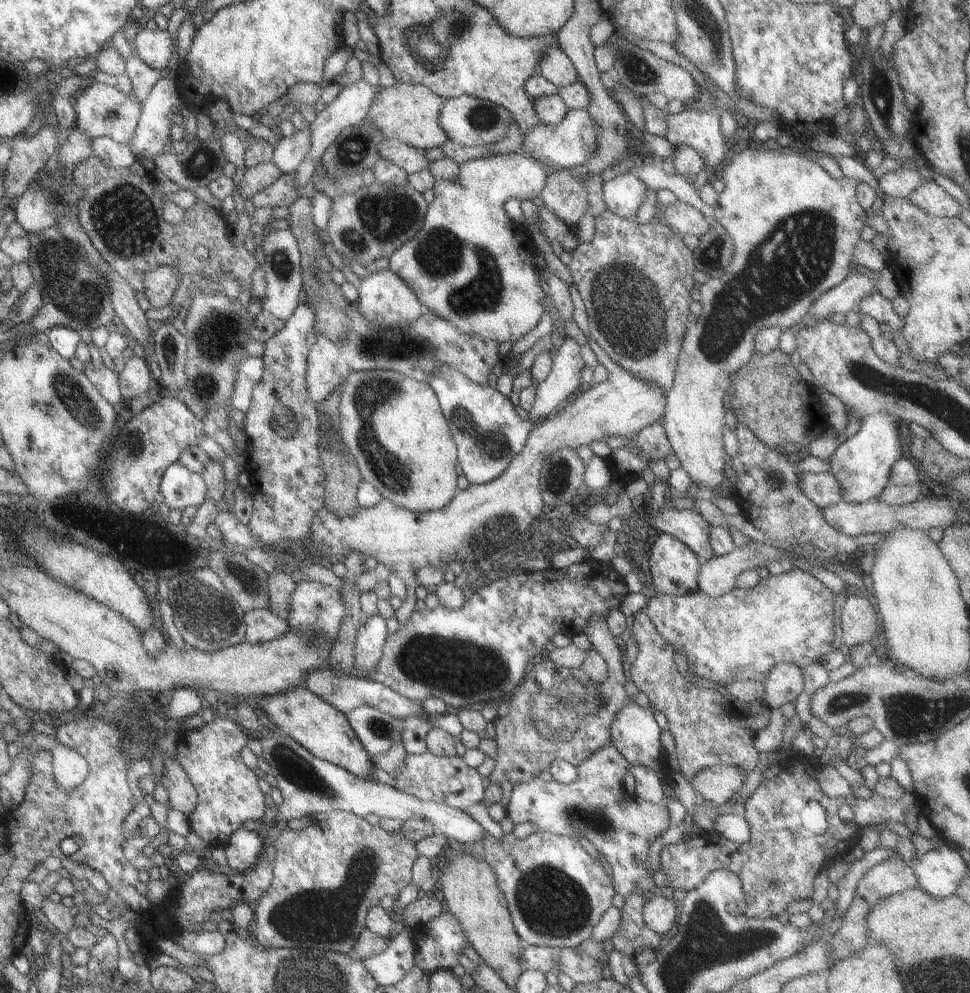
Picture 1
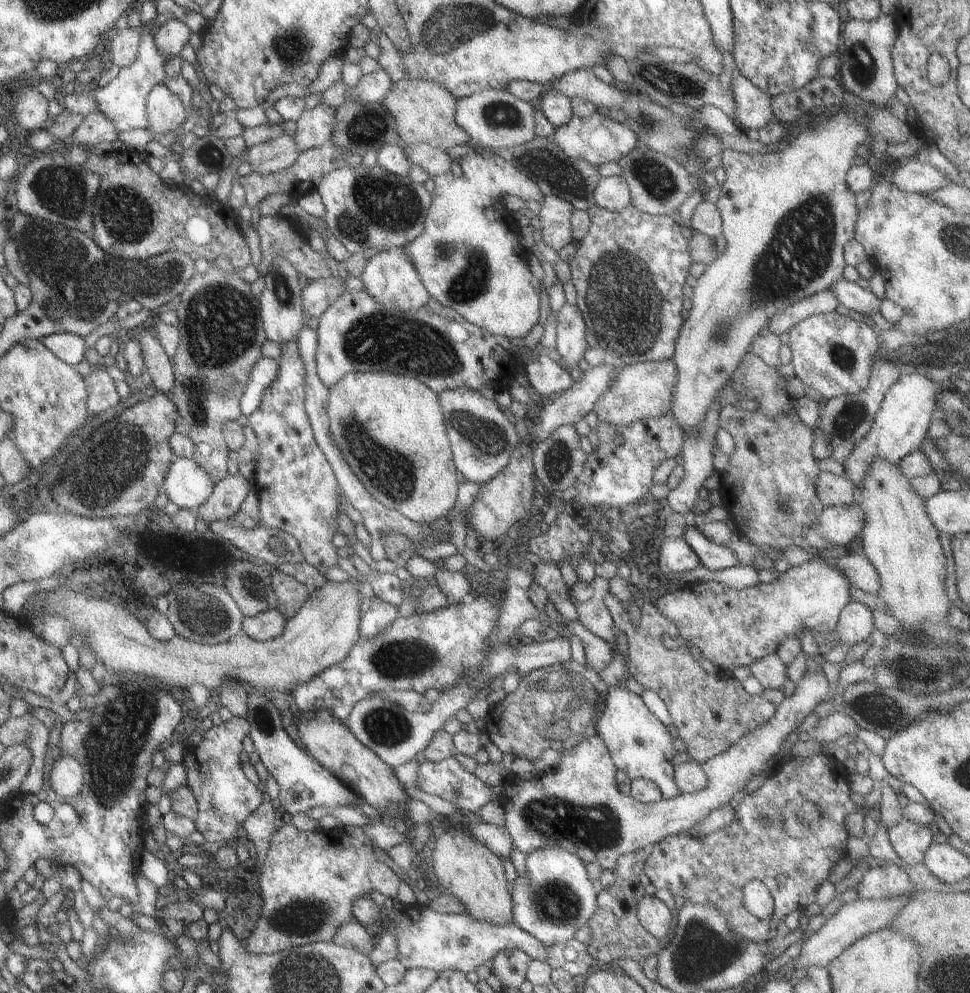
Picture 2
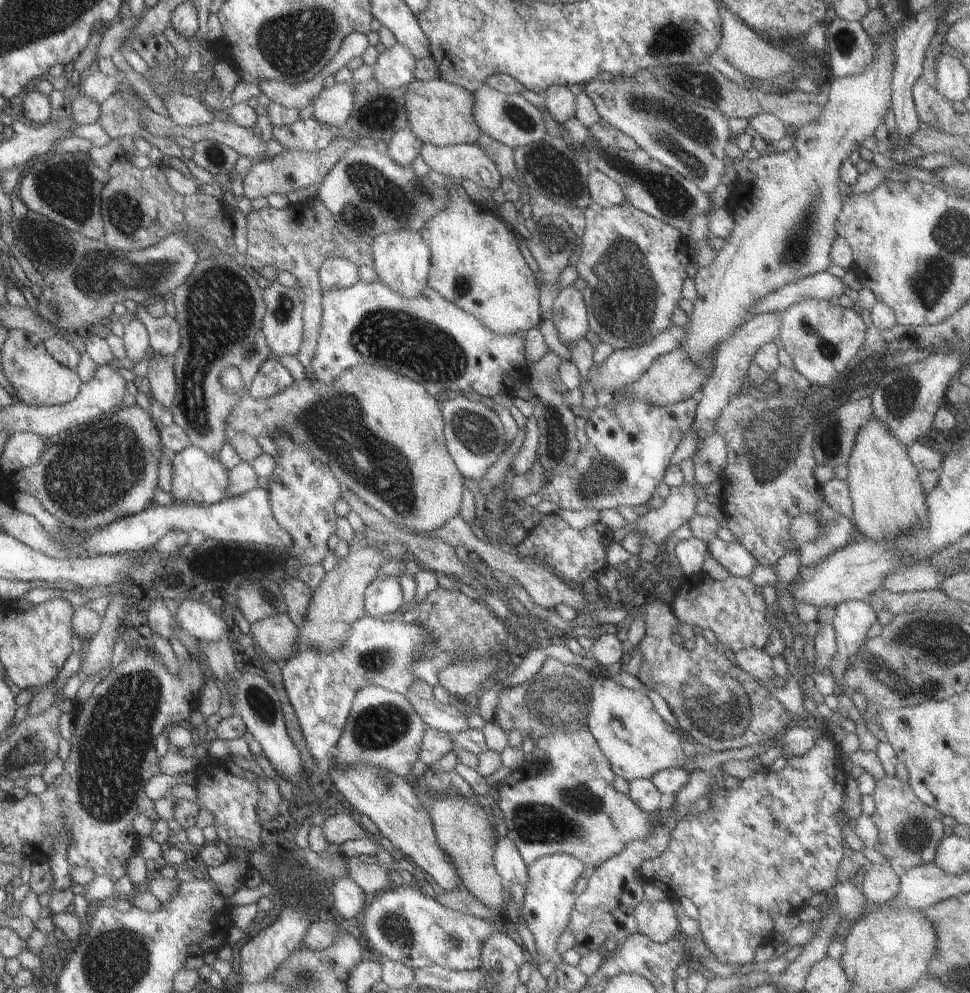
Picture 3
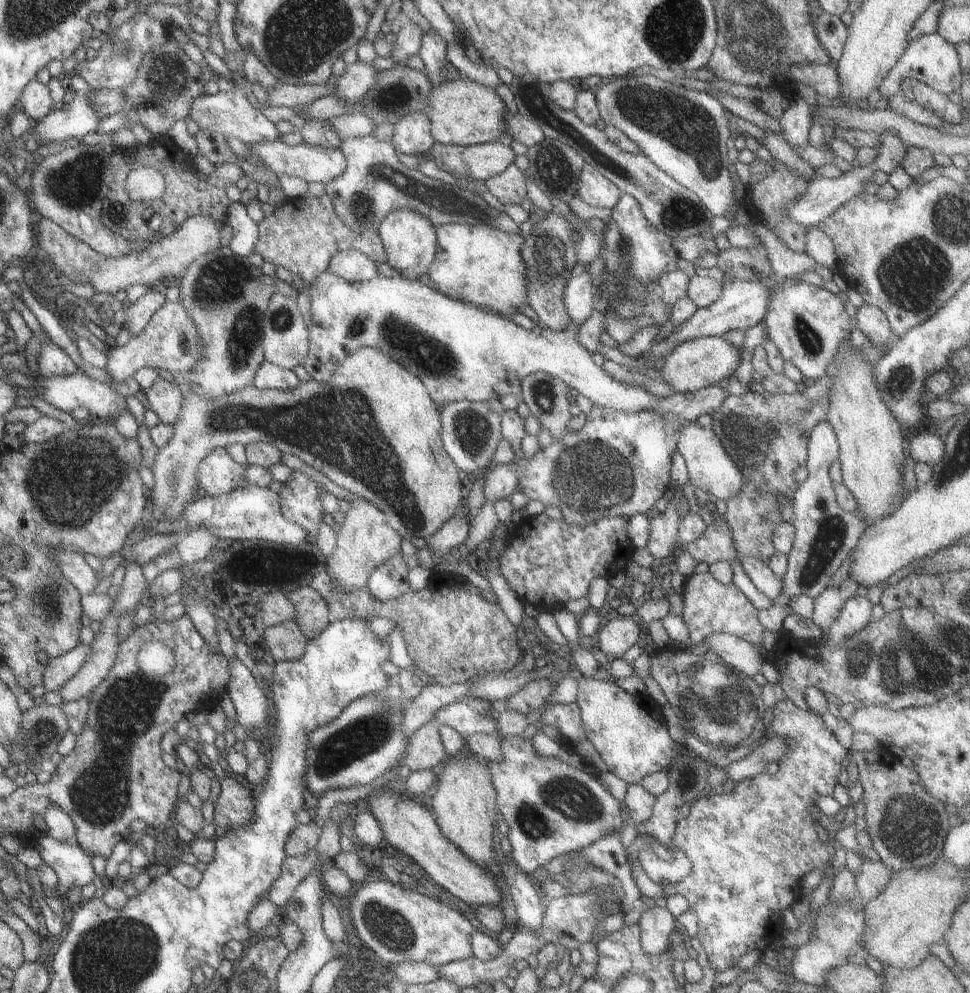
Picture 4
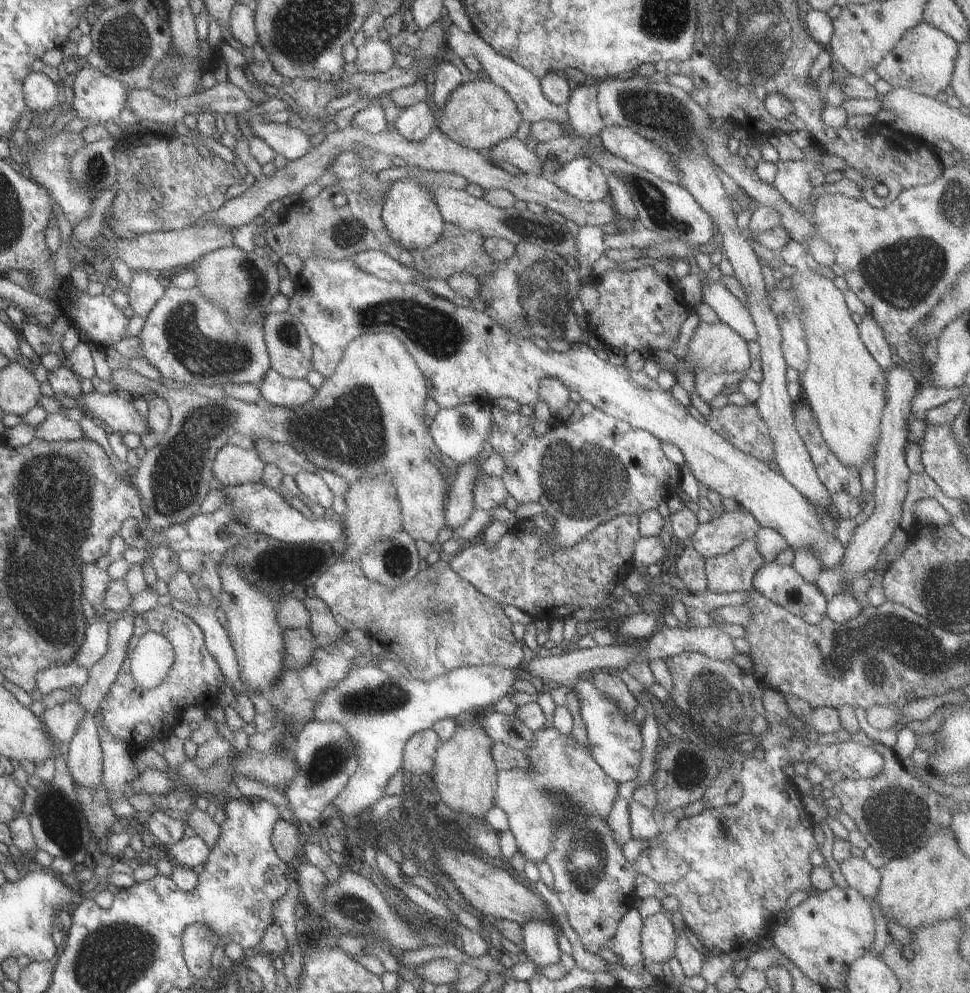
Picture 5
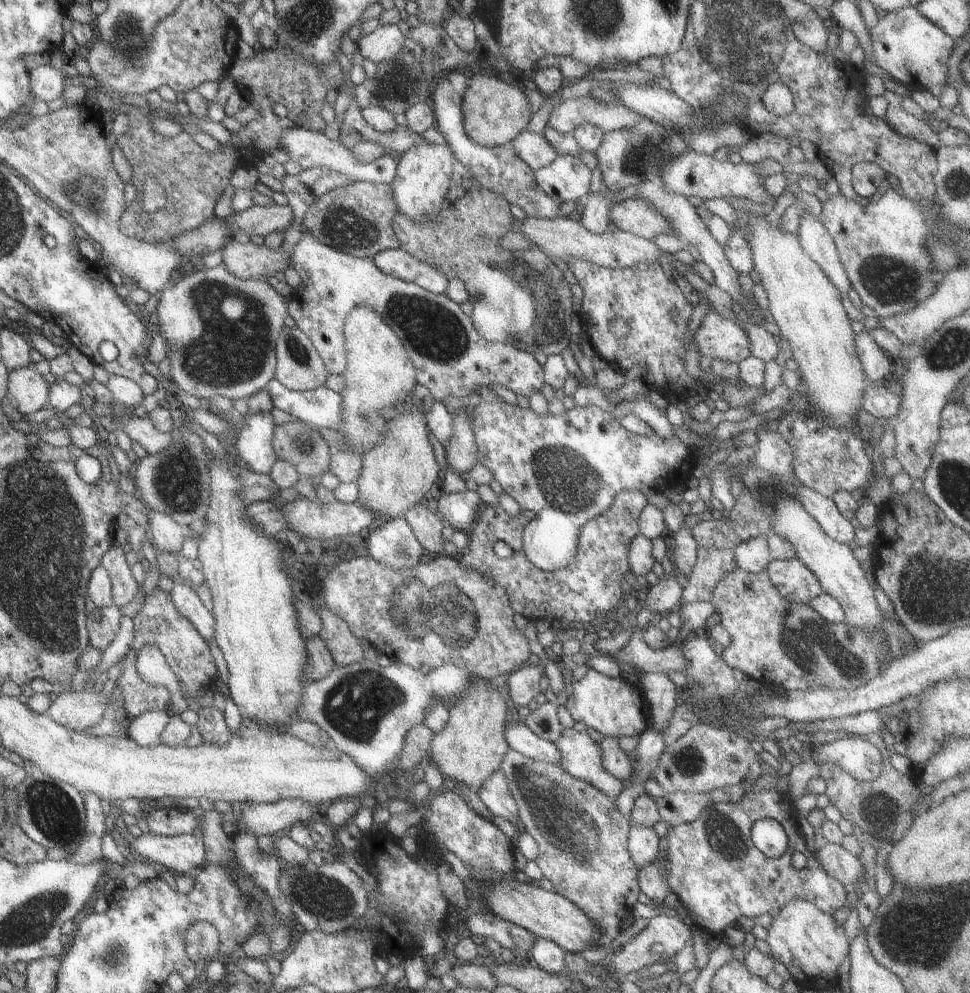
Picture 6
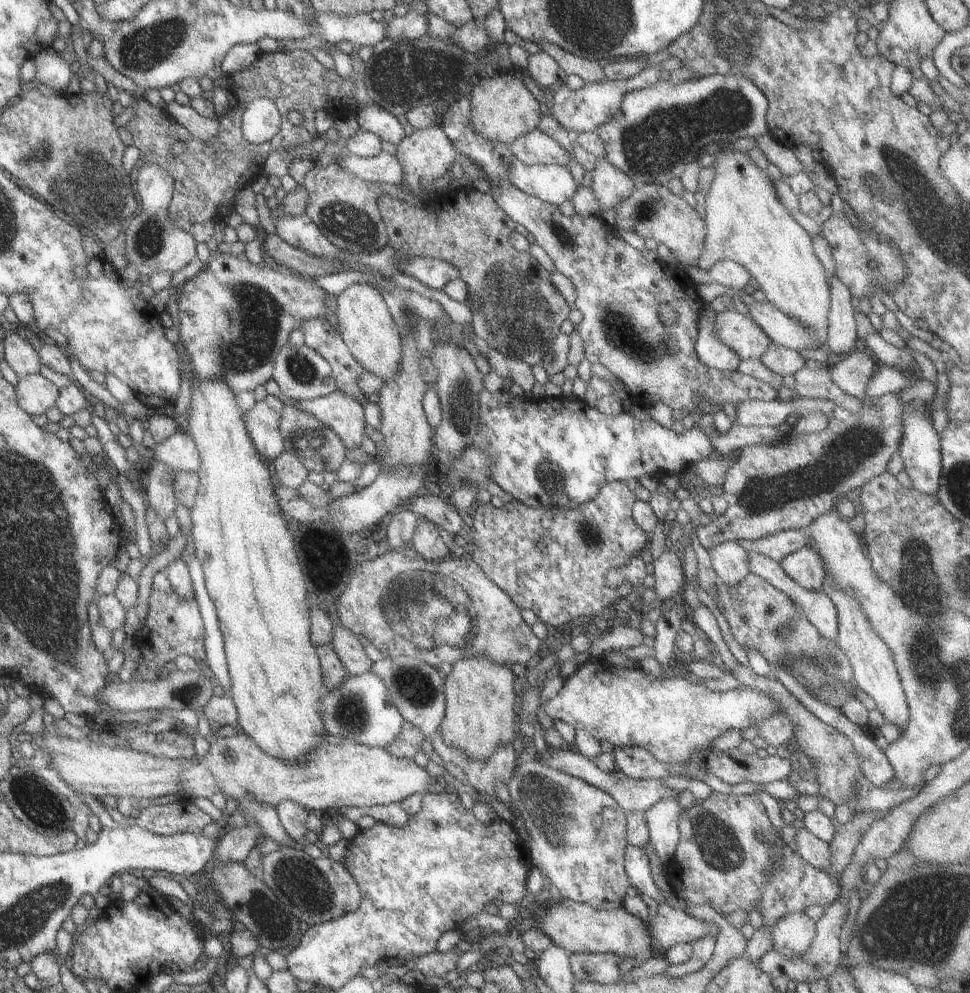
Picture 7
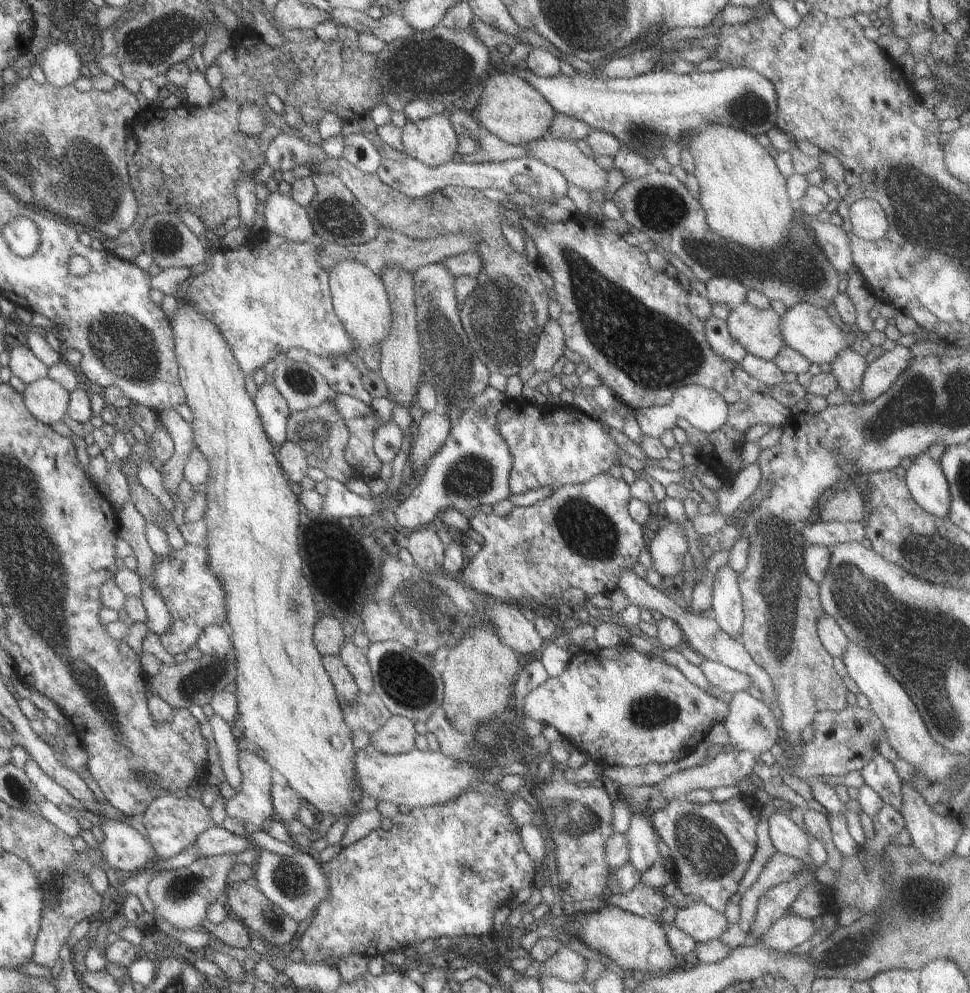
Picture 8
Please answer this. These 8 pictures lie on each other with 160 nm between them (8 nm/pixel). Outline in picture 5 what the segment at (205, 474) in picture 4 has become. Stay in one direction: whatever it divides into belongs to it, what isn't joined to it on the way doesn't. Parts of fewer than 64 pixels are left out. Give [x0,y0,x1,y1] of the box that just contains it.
[211,442,265,486]

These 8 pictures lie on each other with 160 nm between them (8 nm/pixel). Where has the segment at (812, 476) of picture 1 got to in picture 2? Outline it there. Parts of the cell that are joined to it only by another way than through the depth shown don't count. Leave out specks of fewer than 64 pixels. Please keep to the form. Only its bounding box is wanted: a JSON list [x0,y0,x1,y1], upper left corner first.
[814,471,854,507]

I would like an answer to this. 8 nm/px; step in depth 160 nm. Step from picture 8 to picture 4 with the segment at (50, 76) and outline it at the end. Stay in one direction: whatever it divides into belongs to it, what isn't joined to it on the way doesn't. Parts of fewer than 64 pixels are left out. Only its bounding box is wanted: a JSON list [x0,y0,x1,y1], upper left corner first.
[17,78,52,122]

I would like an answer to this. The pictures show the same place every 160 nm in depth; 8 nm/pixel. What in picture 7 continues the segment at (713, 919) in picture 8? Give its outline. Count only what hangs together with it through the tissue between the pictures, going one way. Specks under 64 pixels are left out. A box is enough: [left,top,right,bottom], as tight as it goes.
[648,903,717,952]

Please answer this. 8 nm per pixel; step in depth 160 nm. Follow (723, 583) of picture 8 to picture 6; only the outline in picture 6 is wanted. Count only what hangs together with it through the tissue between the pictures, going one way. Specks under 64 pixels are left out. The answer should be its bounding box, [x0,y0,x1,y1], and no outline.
[732,533,770,573]

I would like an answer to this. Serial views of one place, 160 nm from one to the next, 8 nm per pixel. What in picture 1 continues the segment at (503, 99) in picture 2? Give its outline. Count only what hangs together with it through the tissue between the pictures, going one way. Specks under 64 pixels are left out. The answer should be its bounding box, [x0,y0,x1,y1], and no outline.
[438,95,513,147]

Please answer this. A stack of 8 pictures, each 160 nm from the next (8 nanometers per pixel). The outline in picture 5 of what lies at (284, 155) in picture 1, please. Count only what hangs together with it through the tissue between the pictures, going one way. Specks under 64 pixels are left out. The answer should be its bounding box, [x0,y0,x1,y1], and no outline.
[353,36,397,74]

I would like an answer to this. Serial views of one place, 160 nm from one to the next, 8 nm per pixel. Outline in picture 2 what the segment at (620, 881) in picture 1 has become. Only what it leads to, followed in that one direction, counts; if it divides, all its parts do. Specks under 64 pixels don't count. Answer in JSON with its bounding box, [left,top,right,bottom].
[500,670,829,871]

